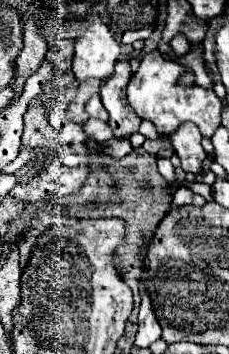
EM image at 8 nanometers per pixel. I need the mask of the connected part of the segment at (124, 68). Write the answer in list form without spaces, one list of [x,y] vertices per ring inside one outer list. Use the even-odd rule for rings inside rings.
[[[120,60],[116,62],[116,72],[100,88],[100,96],[108,112],[108,126],[112,128],[116,138],[128,138],[130,134],[138,132],[138,126],[142,122],[124,98],[124,90],[130,78],[132,78],[130,64],[126,60]]]

